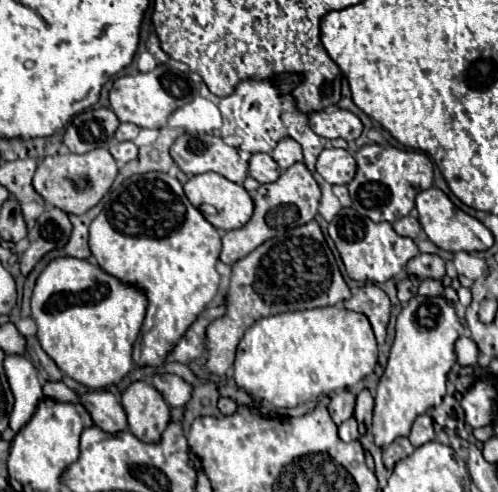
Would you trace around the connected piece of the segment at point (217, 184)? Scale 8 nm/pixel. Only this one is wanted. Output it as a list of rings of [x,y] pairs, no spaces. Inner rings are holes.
[[[206,172],[192,176],[184,184],[184,192],[196,208],[200,208],[202,204],[214,206],[218,210],[218,216],[208,216],[208,220],[224,232],[240,228],[252,218],[252,196],[244,186],[230,182],[220,174]]]

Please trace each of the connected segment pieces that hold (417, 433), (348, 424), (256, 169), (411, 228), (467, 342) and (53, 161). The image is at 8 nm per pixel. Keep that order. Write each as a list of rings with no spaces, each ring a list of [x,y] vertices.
[[[428,414],[418,416],[418,418],[414,420],[414,424],[412,424],[410,442],[418,448],[418,446],[434,440],[434,428],[432,428],[432,426],[434,426],[434,422],[432,422],[432,418],[430,418]]]
[[[350,418],[350,420],[342,422],[342,424],[340,424],[340,428],[338,428],[338,434],[340,434],[340,438],[342,438],[344,442],[358,440],[358,424],[356,424],[356,420],[354,420],[354,418]]]
[[[258,152],[258,154],[252,154],[250,158],[250,176],[256,178],[260,184],[268,184],[268,182],[274,182],[278,180],[282,174],[280,166],[272,160],[270,154],[266,152]]]
[[[408,214],[400,220],[394,222],[394,230],[400,234],[400,236],[408,236],[412,240],[416,240],[420,234],[422,234],[422,228],[420,228],[420,222],[416,218],[416,214]]]
[[[460,336],[456,342],[456,354],[458,354],[460,366],[476,366],[480,350],[476,348],[476,344],[472,344],[472,338]]]
[[[94,148],[86,154],[56,154],[44,158],[38,164],[38,170],[34,174],[34,188],[48,204],[64,210],[66,214],[84,214],[92,206],[96,206],[110,190],[116,174],[116,160],[106,148]]]

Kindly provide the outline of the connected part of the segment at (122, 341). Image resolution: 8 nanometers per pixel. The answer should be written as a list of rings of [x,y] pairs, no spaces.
[[[72,256],[50,260],[32,294],[32,318],[38,326],[40,346],[64,374],[94,390],[118,384],[132,370],[132,348],[146,306],[148,300],[142,288],[124,284],[100,266]]]

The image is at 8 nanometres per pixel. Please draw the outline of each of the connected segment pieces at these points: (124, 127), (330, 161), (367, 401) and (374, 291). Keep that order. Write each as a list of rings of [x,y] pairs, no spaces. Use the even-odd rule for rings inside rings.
[[[120,124],[116,132],[116,140],[134,140],[138,136],[140,128],[136,124]]]
[[[328,148],[320,152],[316,170],[328,184],[348,184],[356,174],[356,160],[348,150]]]
[[[362,390],[356,396],[356,408],[354,408],[354,418],[362,422],[368,430],[372,426],[372,410],[374,410],[374,398],[368,390]]]
[[[366,284],[362,286],[350,300],[344,302],[344,306],[348,310],[354,310],[354,312],[362,312],[370,318],[370,324],[374,328],[374,334],[376,334],[376,340],[378,344],[382,346],[384,340],[386,340],[386,326],[388,326],[388,320],[390,320],[390,300],[388,296],[374,284]]]

